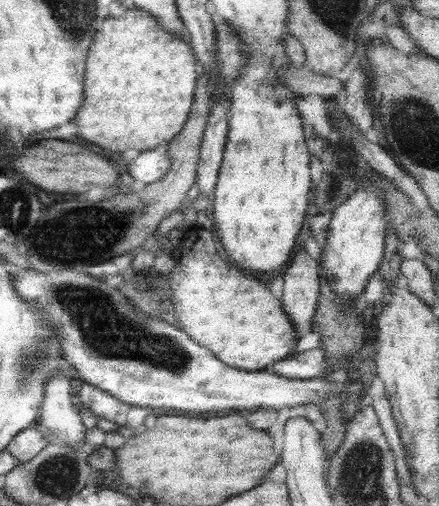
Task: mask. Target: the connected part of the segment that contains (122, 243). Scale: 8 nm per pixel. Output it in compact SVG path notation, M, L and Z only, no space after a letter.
M216 24L215 27L219 71L215 77L211 77L204 69L200 70L187 121L177 135L168 141L170 169L167 174L161 180L146 185L142 190L132 190L125 195L111 197L111 201L101 201L99 213L97 203L93 205L91 201L63 201L55 203L53 207L47 207L45 213L41 213L35 227L29 231L31 235L24 247L31 247L37 257L61 263L66 268L73 266L73 263L89 267L141 249L145 245L145 240L157 232L160 222L165 217L184 208L187 193L196 183L202 136L215 101L215 91L227 93L230 87L229 79L238 77L246 61L243 44L235 31L229 25Z

